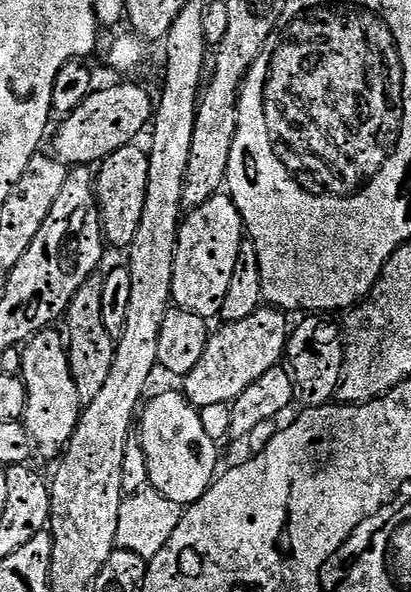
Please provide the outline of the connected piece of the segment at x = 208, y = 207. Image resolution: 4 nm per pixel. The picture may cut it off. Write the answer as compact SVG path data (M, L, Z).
M228 195L213 197L208 199L208 203L189 210L178 230L178 246L174 252L174 274L170 292L173 304L207 319L217 318L224 307L224 295L228 295L228 287L232 284L232 273L236 271L236 259L240 255L243 240L242 216L236 203Z

